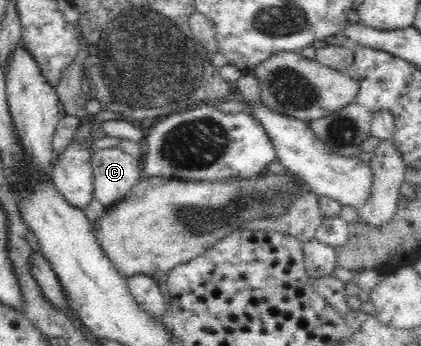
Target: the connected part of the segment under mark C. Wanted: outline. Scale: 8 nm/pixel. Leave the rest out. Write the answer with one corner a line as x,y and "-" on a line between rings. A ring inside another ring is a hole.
120,147
95,150
91,167
94,198
105,211
125,198
143,177
139,171
139,160

